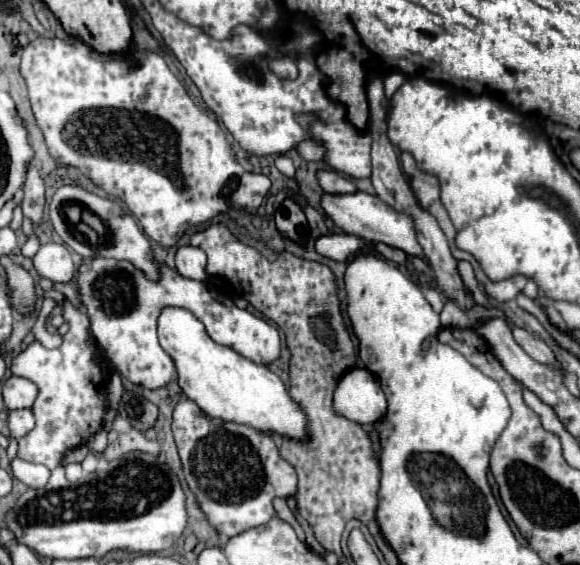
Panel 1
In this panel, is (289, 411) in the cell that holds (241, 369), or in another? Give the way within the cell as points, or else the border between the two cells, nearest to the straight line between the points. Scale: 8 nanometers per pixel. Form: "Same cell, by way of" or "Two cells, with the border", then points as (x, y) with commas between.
Same cell, by way of (258, 387)

